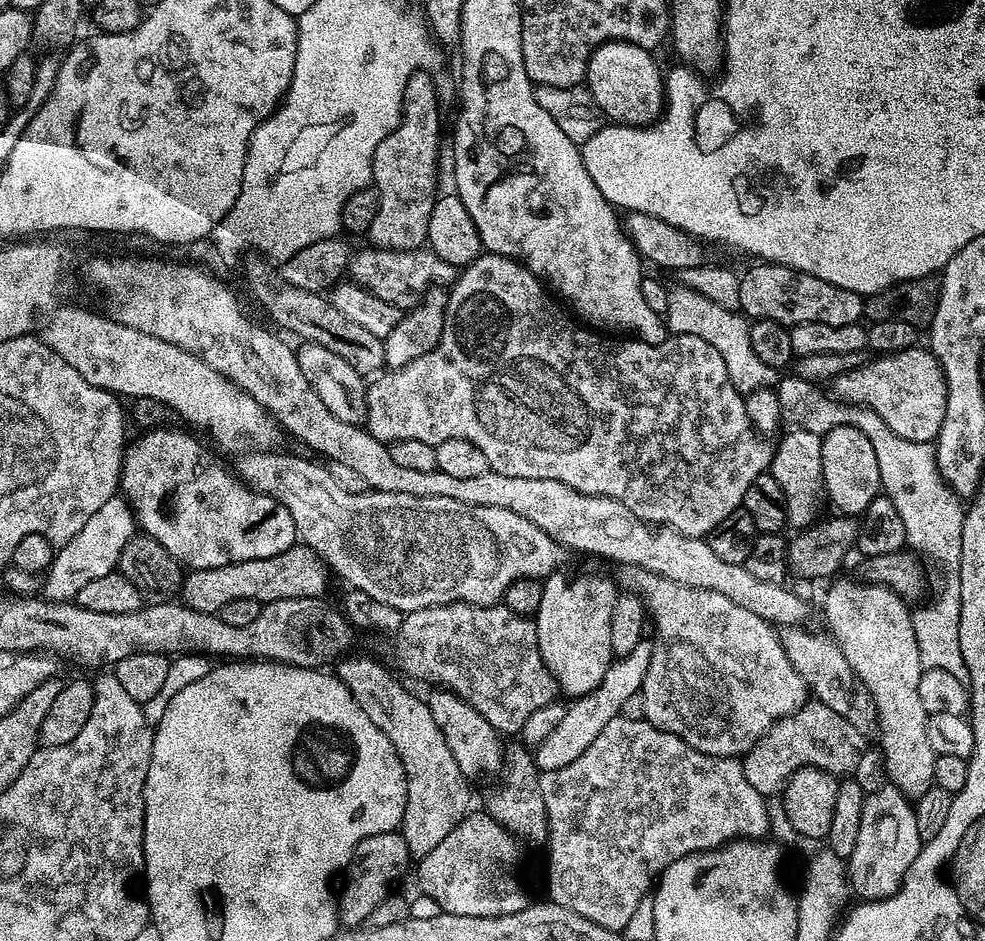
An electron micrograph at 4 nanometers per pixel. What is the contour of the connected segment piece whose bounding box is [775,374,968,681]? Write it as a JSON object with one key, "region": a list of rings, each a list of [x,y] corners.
{"region":[[[788,374],[780,388],[775,389],[781,417],[787,423],[789,420],[792,428],[810,430],[810,434],[818,434],[821,438],[831,428],[838,426],[854,426],[862,430],[866,438],[870,438],[870,446],[874,446],[874,455],[878,458],[880,487],[883,495],[894,502],[894,510],[898,510],[898,515],[902,517],[902,526],[906,526],[907,547],[923,557],[930,569],[930,576],[932,572],[932,597],[920,609],[912,612],[921,665],[925,669],[946,670],[956,678],[967,681],[962,642],[958,642],[958,626],[962,622],[962,526],[966,511],[961,497],[940,477],[936,449],[932,444],[898,438],[898,434],[894,434],[894,430],[890,430],[890,426],[886,426],[881,415],[874,414],[874,410],[861,404],[837,402],[827,395],[824,397],[818,388],[815,383],[805,383],[795,374]]]}

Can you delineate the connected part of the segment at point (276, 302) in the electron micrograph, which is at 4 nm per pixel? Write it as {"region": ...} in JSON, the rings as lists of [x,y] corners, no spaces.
{"region":[[[259,254],[245,255],[243,264],[244,280],[248,283],[253,298],[268,311],[268,316],[277,324],[275,325],[277,329],[285,328],[286,331],[300,336],[301,341],[309,340],[318,342],[318,346],[326,346],[326,350],[331,350],[334,354],[338,354],[338,358],[350,362],[350,366],[354,366],[354,370],[358,370],[358,374],[362,377],[371,377],[385,367],[383,339],[370,334],[370,330],[365,330],[363,326],[350,322],[350,318],[345,318],[332,305],[327,295],[307,292],[298,286],[287,284],[280,277],[279,271]]]}

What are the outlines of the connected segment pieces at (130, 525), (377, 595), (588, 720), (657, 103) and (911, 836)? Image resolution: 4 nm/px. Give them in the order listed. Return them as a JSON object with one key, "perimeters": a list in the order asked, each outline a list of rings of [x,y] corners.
{"perimeters":[[[[117,494],[70,538],[70,542],[59,545],[58,551],[52,557],[52,565],[48,567],[44,581],[43,595],[49,600],[61,602],[75,601],[78,590],[86,586],[86,582],[94,582],[94,578],[102,578],[106,574],[117,571],[120,555],[130,542],[130,538],[137,535],[138,525],[134,509],[123,495]]],[[[278,450],[270,452],[246,452],[239,457],[235,471],[241,480],[248,487],[282,502],[286,510],[290,510],[290,518],[294,518],[299,539],[308,547],[313,548],[317,554],[328,565],[333,573],[336,572],[345,580],[349,589],[365,592],[372,599],[385,603],[388,606],[396,607],[403,614],[413,612],[419,608],[433,608],[439,604],[498,604],[503,601],[506,586],[510,582],[530,578],[531,580],[543,581],[552,575],[553,572],[563,569],[564,555],[566,549],[563,544],[559,544],[546,530],[538,530],[534,522],[522,518],[522,514],[514,514],[514,510],[502,510],[498,506],[470,506],[466,502],[458,502],[454,498],[418,498],[414,494],[390,494],[389,492],[366,491],[364,493],[350,494],[347,490],[342,490],[334,478],[330,476],[330,470],[323,463],[315,459],[303,460],[300,456],[282,456]]],[[[648,638],[640,640],[638,646],[630,650],[630,654],[613,659],[606,674],[602,674],[602,682],[592,693],[573,699],[567,705],[562,722],[558,722],[558,727],[534,750],[536,767],[541,773],[562,770],[562,766],[570,766],[570,762],[577,760],[594,743],[594,738],[598,738],[598,733],[613,718],[621,715],[625,701],[643,689],[646,670],[650,670],[651,653],[652,640]]],[[[611,40],[593,50],[592,57],[588,59],[586,87],[594,98],[594,102],[599,106],[601,113],[611,123],[647,128],[648,125],[655,124],[660,119],[664,111],[665,77],[662,75],[662,68],[660,72],[659,62],[652,56],[655,55],[649,49],[621,40]]],[[[890,782],[867,793],[862,806],[862,826],[858,830],[858,846],[847,861],[846,875],[850,888],[861,901],[885,900],[904,884],[906,874],[918,858],[922,842],[918,838],[918,822],[914,822],[916,809],[913,801],[904,796]]]]}

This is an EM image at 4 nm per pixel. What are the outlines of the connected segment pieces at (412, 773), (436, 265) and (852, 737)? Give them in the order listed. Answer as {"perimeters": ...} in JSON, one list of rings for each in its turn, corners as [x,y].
{"perimeters":[[[[348,654],[335,665],[335,675],[340,677],[340,681],[347,686],[350,694],[354,694],[354,702],[362,706],[366,718],[390,738],[394,750],[404,767],[404,777],[408,783],[408,793],[406,794],[406,810],[404,811],[404,822],[402,831],[406,838],[408,849],[413,857],[419,858],[430,854],[454,826],[464,819],[470,811],[468,805],[468,788],[470,781],[464,777],[462,770],[458,770],[458,762],[454,762],[454,754],[450,754],[450,746],[446,746],[446,738],[442,738],[442,730],[438,730],[438,722],[434,722],[434,714],[430,714],[427,699],[415,696],[404,684],[399,684],[395,676],[386,668],[383,668],[376,660],[371,660],[368,656],[352,656]]],[[[365,246],[361,252],[353,251],[350,256],[351,283],[360,285],[367,292],[373,292],[378,298],[401,310],[414,307],[433,285],[451,285],[457,275],[457,265],[444,262],[424,246],[414,248],[411,252],[394,252],[387,248]]],[[[819,702],[803,704],[796,712],[773,724],[755,746],[744,753],[742,763],[746,782],[758,794],[770,797],[783,793],[788,779],[799,768],[821,768],[837,778],[847,777],[860,764],[868,744],[865,733],[859,732],[842,714],[834,714],[830,706]]]]}

